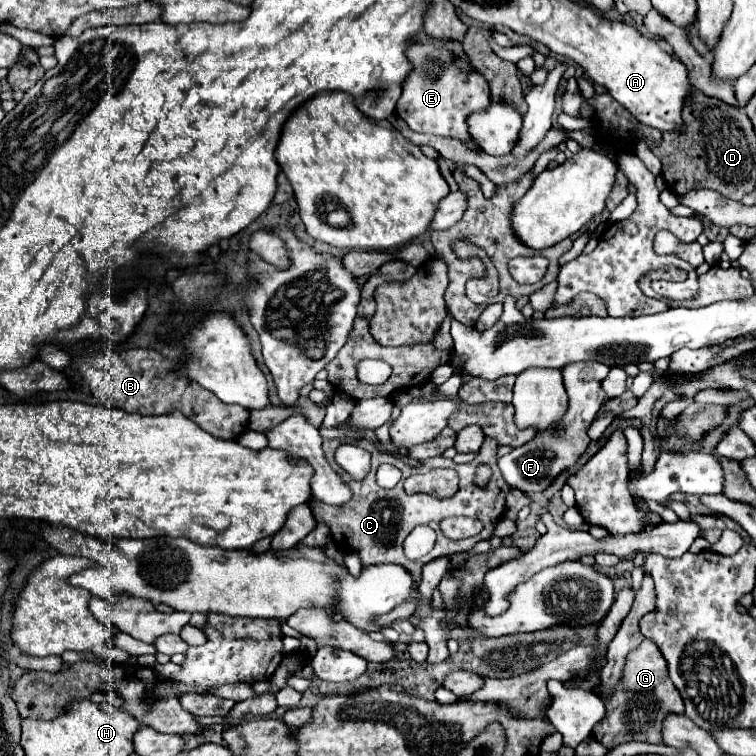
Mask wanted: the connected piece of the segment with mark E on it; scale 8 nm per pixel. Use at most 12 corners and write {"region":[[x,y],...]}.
{"region":[[416,41],[398,115],[416,133],[462,141],[492,103],[486,79],[454,67],[442,41]]}

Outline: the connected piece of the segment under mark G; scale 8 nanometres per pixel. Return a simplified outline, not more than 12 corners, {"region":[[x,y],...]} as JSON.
{"region":[[658,645],[628,653],[594,737],[608,747],[662,743],[684,713]]}

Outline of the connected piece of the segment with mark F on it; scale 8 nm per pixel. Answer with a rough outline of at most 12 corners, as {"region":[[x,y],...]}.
{"region":[[598,361],[562,367],[568,411],[498,459],[510,487],[544,491],[586,451],[608,399]]}

